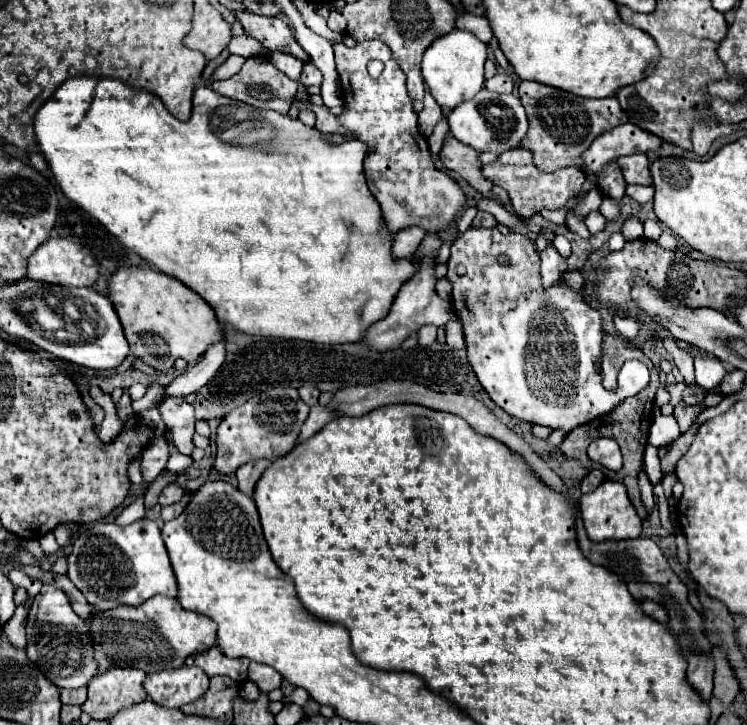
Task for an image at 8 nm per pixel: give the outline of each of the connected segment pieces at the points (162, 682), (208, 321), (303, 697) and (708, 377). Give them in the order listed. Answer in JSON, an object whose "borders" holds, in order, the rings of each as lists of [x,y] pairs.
{"borders":[[[[182,666],[148,674],[144,690],[152,702],[164,708],[180,708],[188,702],[198,700],[208,690],[210,678],[198,666]]],[[[136,266],[120,268],[118,272],[114,272],[110,276],[108,296],[110,296],[112,304],[116,306],[116,312],[124,326],[124,334],[130,344],[130,350],[136,354],[136,358],[140,358],[142,362],[146,362],[148,366],[152,366],[160,372],[168,372],[174,366],[176,358],[196,362],[202,354],[206,354],[208,346],[214,346],[216,342],[224,340],[224,328],[216,320],[214,310],[196,292],[192,292],[188,286],[184,286],[180,280],[170,278],[162,272],[156,272],[150,268],[136,268]]],[[[296,688],[292,694],[288,694],[288,696],[282,698],[284,704],[300,704],[300,706],[304,706],[306,700],[308,700],[308,694],[302,688]]],[[[696,348],[690,350],[692,360],[694,360],[694,368],[696,368],[696,382],[698,386],[702,386],[704,390],[712,392],[724,378],[724,368],[722,364],[714,358],[714,360],[706,360],[706,356],[702,356]]]]}

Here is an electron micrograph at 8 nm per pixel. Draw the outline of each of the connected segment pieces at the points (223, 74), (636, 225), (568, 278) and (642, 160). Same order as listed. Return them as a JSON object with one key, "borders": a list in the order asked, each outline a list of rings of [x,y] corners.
{"borders":[[[[230,56],[230,58],[208,78],[206,84],[212,84],[212,82],[216,82],[216,80],[226,80],[226,78],[234,76],[234,74],[242,68],[242,64],[244,64],[244,58],[242,58],[242,56]]],[[[630,218],[624,222],[622,226],[622,234],[628,238],[628,240],[636,240],[636,238],[642,238],[644,236],[644,230],[642,230],[642,224],[638,218]]],[[[577,270],[563,274],[561,280],[570,285],[570,287],[573,290],[576,290],[576,292],[580,291],[584,286],[584,279]]],[[[646,154],[622,156],[622,158],[618,158],[618,166],[626,178],[626,184],[642,184],[642,186],[652,184],[650,162],[648,162]]]]}

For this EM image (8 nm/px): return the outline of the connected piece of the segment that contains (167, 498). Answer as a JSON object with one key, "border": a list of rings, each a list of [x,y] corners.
{"border":[[[170,484],[170,486],[166,486],[166,488],[162,490],[162,494],[160,494],[160,498],[158,498],[158,504],[160,504],[160,506],[174,504],[174,502],[178,502],[182,496],[186,496],[186,494],[194,494],[194,492],[182,488],[182,486],[178,486],[178,484]]]}

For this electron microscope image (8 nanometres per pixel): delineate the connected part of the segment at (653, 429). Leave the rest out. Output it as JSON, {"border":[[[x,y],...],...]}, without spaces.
{"border":[[[664,414],[654,416],[652,426],[648,430],[648,444],[650,446],[656,446],[656,448],[664,446],[668,442],[674,442],[678,436],[680,436],[680,430],[678,430],[674,416],[664,416]]]}

